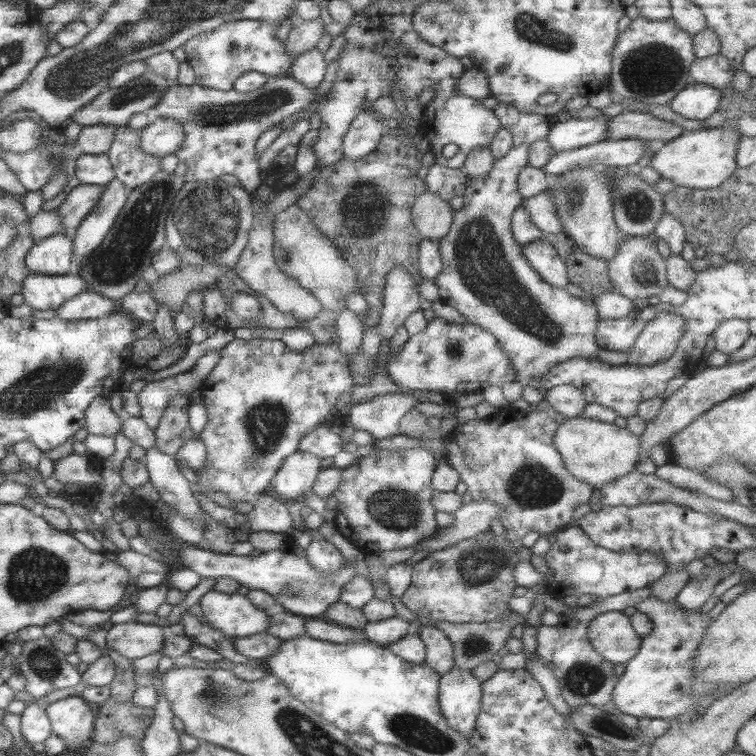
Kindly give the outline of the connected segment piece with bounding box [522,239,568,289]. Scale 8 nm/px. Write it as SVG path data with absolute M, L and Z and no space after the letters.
M542 239L529 242L529 244L522 246L522 254L543 282L560 289L567 286L564 260L557 255L553 245Z

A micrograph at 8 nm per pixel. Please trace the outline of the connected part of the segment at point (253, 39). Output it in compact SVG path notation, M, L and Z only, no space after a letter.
M235 20L201 32L183 42L185 62L193 69L195 85L221 92L229 91L234 80L243 73L256 72L267 78L287 75L291 57L285 53L284 41L275 37L278 26L265 21Z

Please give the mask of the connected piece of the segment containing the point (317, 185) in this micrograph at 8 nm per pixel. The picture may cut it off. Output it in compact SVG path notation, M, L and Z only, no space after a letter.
M398 128L386 130L373 152L357 160L340 159L333 165L323 167L313 177L309 189L295 200L295 206L307 213L317 231L328 236L333 245L339 249L341 257L353 267L357 282L360 284L357 292L367 303L367 310L357 314L361 317L363 331L378 323L385 275L395 267L414 273L417 270L417 248L421 239L415 231L410 206L418 194L426 191L425 183L416 175L421 167L417 161L417 153L413 141L409 140L409 136L402 130Z

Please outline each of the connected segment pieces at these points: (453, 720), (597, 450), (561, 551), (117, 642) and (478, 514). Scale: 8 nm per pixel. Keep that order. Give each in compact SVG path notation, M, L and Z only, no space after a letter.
M455 666L439 675L438 708L447 727L469 739L480 710L481 682L471 671Z
M581 416L564 419L553 432L553 446L560 454L565 470L593 489L629 474L635 470L641 441L627 429L613 423L599 422Z
M574 524L557 531L543 558L547 563L547 572L543 575L546 594L560 601L566 596L577 598L582 594L602 600L607 596L647 587L666 574L663 557L655 553L616 553L605 550L591 542Z
M127 621L112 625L105 632L106 647L133 660L159 652L164 642L164 632L157 625Z
M471 500L457 507L453 512L453 522L449 526L437 527L432 536L421 543L419 550L433 552L444 549L445 546L455 544L459 540L465 540L479 533L489 531L493 518L499 518L499 506L491 502L475 502Z

